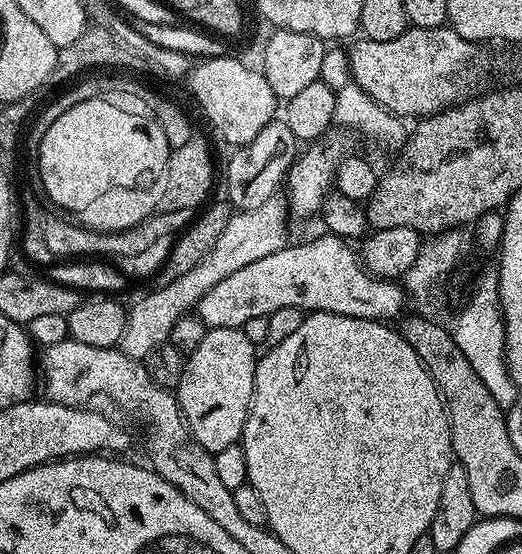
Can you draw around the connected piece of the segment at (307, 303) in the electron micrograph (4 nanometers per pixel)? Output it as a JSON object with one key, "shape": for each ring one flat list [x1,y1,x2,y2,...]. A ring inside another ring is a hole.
{"shape":[[324,232,322,236,315,237,312,241,303,241,300,245,288,244,273,255,265,255,265,259,257,259,257,263,249,263,249,267,241,267,241,271,233,271,229,279,223,279,217,287,213,287,213,291,206,293,199,301,197,315,205,322,208,329,238,329,245,323,249,323,249,319,267,317,273,311,281,311,281,307,336,313,370,321,391,319,387,317,395,316,398,318,404,312,402,309,405,290,402,284,391,279,373,276,363,266,360,254,356,250,354,253,347,246,350,244,344,238,329,232]]}

